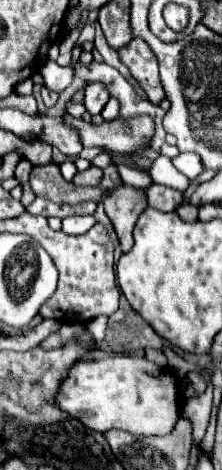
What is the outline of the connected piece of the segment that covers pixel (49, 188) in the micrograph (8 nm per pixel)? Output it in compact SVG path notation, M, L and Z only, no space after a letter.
M46 164L46 166L34 166L30 172L30 186L36 196L48 198L56 204L80 204L80 202L100 202L106 194L106 190L100 190L96 186L92 188L78 188L72 186L72 182L64 182L60 178L58 164Z

